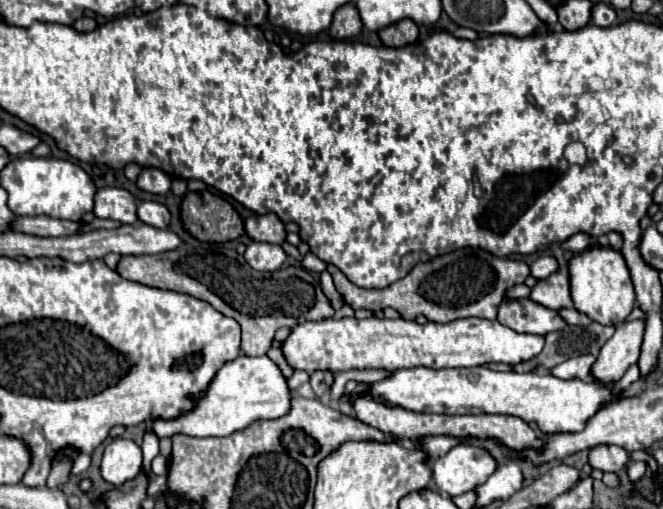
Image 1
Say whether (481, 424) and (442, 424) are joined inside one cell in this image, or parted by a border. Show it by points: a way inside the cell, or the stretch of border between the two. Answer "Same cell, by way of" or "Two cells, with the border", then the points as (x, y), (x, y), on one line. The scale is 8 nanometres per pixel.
Same cell, by way of (462, 420)

